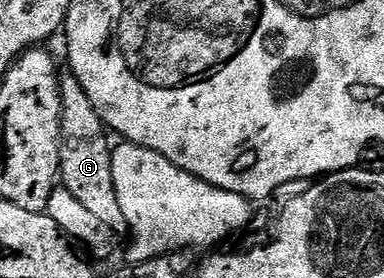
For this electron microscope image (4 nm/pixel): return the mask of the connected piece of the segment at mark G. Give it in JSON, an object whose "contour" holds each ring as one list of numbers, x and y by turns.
{"contour":[[71,72,60,75,61,87,61,172,60,181,83,208,94,213,107,228,114,232,128,231,127,216,123,216,123,208,119,208,119,196,115,192,113,179,113,150,109,146,110,135,99,112,91,104,87,92,83,92,83,84]]}

